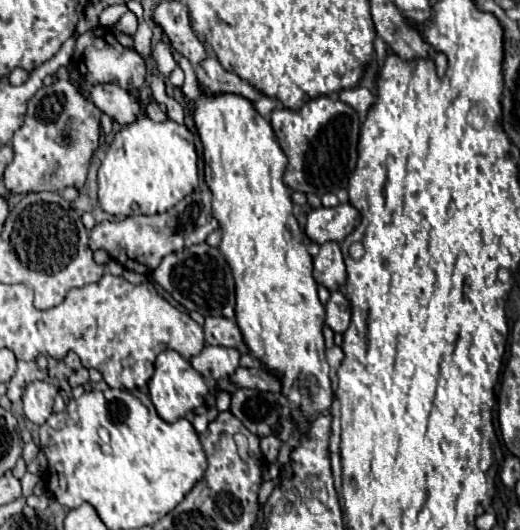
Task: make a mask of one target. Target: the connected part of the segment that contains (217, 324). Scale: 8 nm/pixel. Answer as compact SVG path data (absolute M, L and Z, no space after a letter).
M205 318L205 342L207 344L217 344L217 346L229 346L229 348L237 348L243 342L243 334L237 326L235 320L227 320L227 318Z

